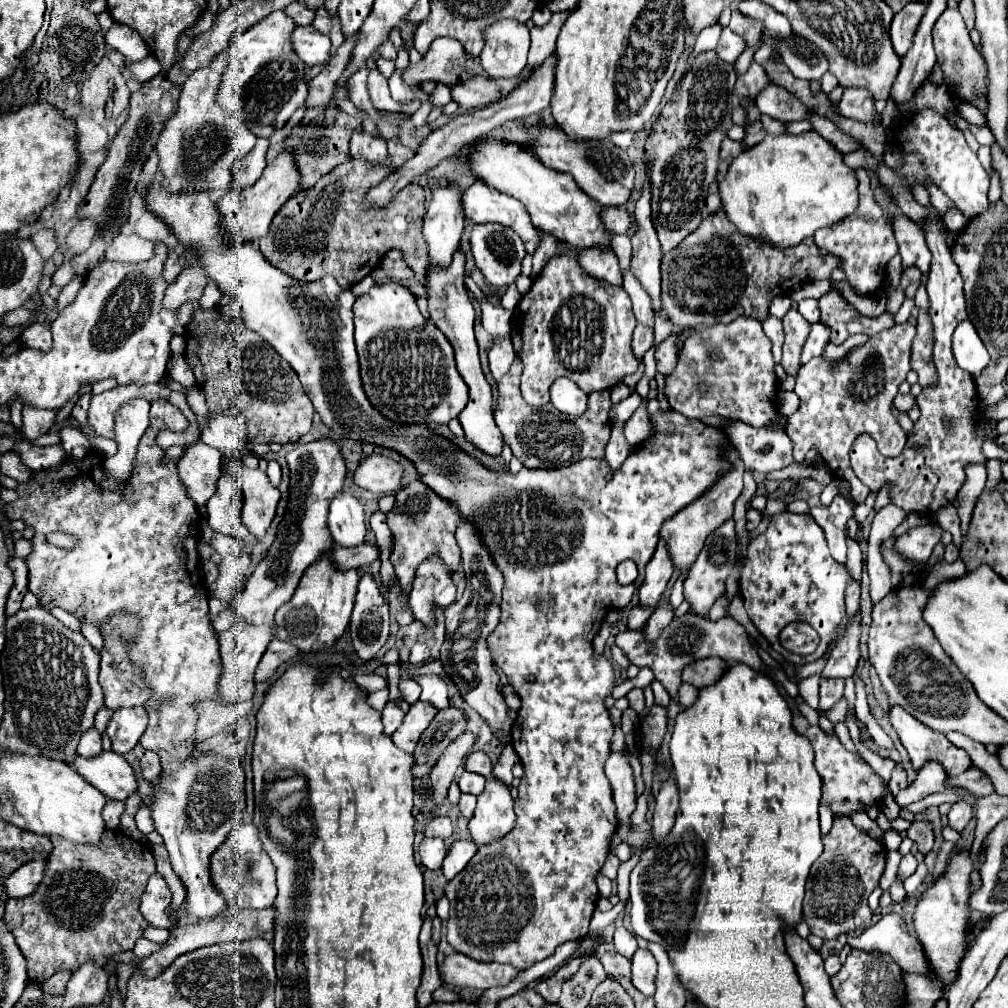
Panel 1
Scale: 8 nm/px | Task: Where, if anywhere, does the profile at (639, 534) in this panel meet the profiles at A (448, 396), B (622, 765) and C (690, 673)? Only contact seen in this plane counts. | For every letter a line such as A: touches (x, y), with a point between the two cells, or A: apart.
A: touches (362, 383)
B: touches (611, 788)
C: apart

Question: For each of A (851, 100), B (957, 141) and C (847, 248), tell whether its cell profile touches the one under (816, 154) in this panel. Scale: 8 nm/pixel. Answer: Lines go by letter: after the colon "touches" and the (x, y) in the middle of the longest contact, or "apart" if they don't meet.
A: apart
B: apart
C: touches (848, 215)

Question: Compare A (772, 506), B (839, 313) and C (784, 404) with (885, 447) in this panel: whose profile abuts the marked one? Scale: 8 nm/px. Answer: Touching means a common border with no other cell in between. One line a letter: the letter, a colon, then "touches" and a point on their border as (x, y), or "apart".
A: apart
B: touches (881, 330)
C: touches (799, 403)

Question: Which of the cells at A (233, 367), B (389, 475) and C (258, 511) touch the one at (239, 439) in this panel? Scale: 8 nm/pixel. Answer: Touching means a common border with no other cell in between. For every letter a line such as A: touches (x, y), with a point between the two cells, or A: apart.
A: touches (238, 414)
B: apart
C: touches (231, 458)

